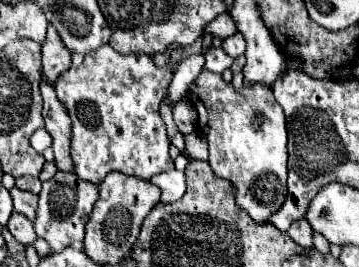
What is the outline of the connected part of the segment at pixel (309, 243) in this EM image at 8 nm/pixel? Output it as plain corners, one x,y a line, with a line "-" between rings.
305,218
293,222
287,232
289,232
289,236
291,236
299,246
303,246
305,250
307,250
307,248
313,248
313,240
311,240
311,238
313,238
313,230
309,228
309,222
307,222

